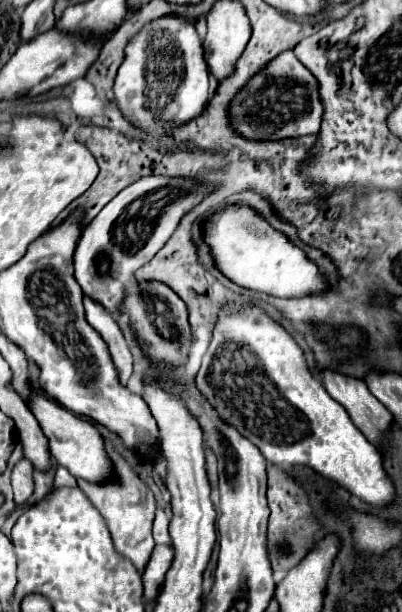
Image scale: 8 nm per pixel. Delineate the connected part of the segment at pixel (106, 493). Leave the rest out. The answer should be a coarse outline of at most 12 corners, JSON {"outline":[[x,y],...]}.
{"outline":[[104,440],[114,476],[78,486],[118,552],[142,572],[154,550],[154,494]]}

